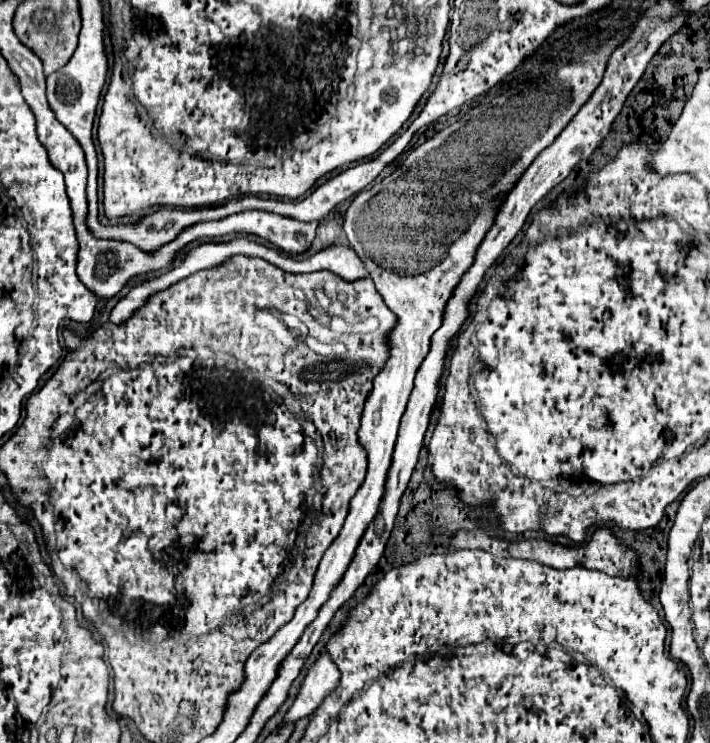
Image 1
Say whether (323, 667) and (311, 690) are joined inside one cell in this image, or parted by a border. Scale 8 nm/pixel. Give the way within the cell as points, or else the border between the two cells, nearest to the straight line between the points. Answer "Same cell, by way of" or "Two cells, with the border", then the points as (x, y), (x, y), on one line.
Same cell, by way of (320, 680)

